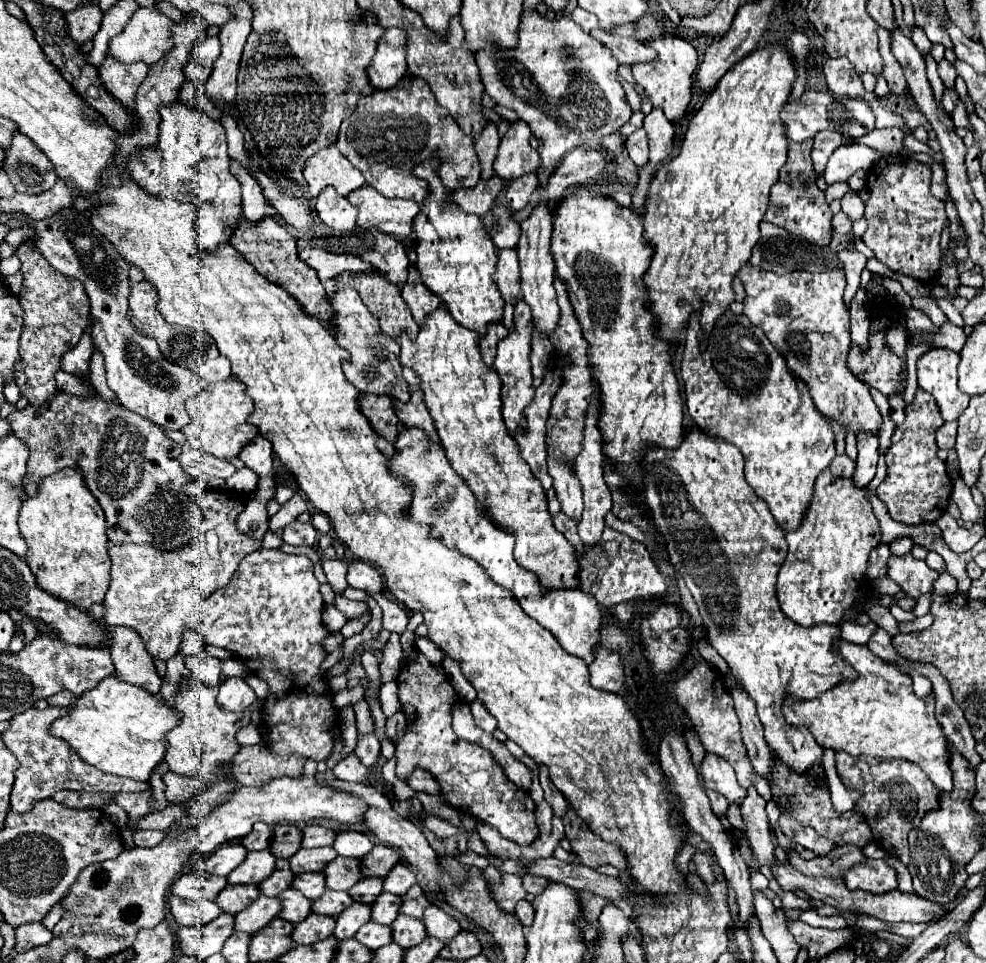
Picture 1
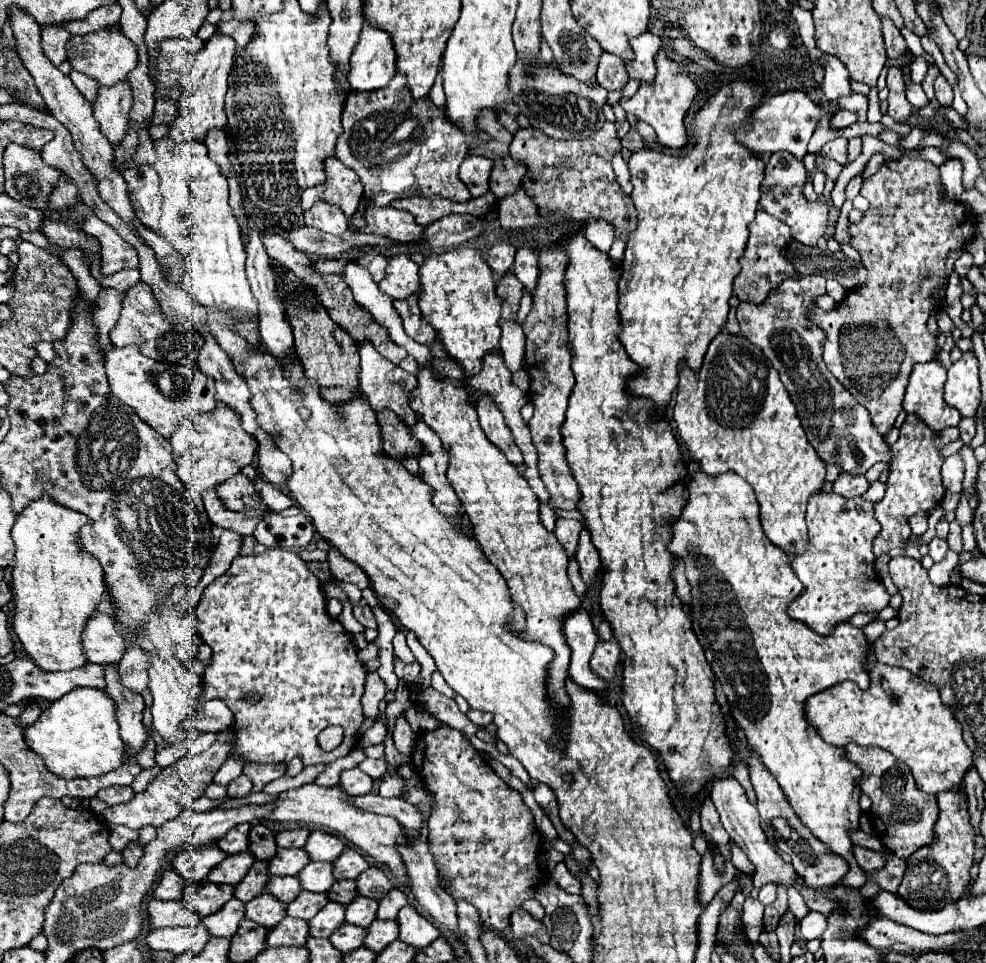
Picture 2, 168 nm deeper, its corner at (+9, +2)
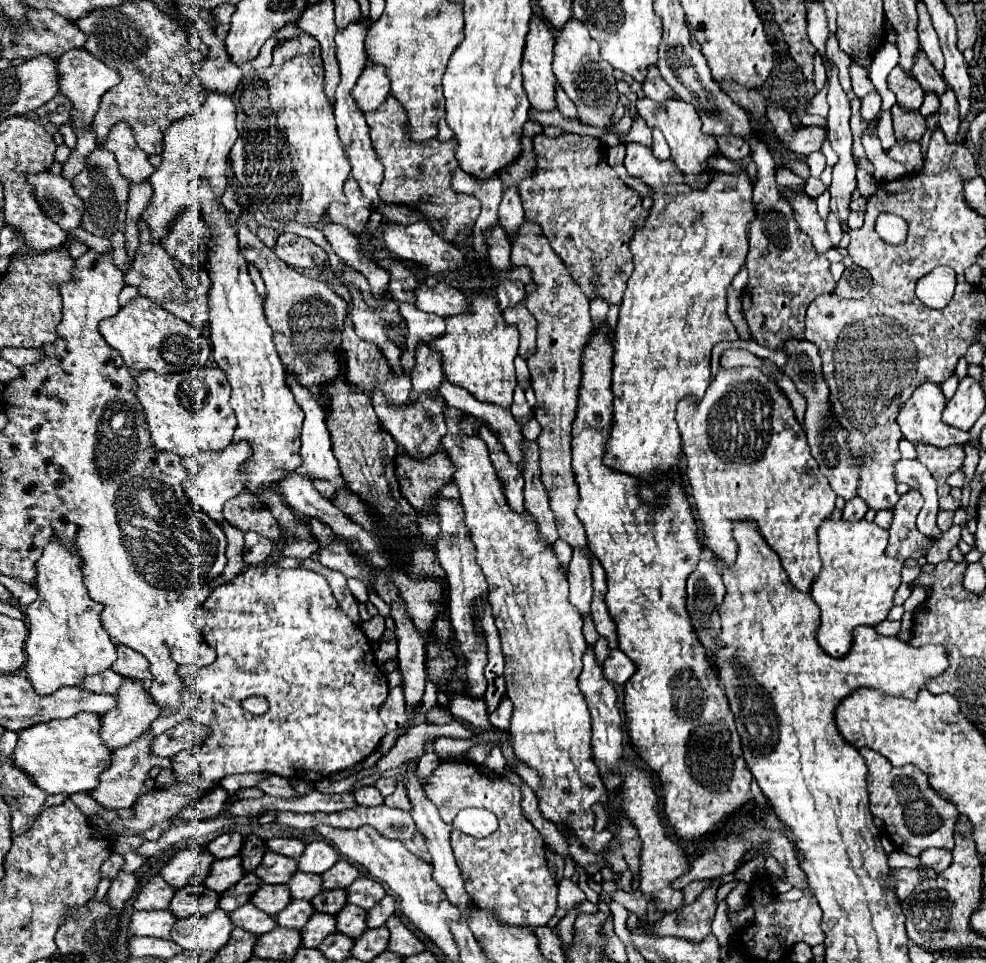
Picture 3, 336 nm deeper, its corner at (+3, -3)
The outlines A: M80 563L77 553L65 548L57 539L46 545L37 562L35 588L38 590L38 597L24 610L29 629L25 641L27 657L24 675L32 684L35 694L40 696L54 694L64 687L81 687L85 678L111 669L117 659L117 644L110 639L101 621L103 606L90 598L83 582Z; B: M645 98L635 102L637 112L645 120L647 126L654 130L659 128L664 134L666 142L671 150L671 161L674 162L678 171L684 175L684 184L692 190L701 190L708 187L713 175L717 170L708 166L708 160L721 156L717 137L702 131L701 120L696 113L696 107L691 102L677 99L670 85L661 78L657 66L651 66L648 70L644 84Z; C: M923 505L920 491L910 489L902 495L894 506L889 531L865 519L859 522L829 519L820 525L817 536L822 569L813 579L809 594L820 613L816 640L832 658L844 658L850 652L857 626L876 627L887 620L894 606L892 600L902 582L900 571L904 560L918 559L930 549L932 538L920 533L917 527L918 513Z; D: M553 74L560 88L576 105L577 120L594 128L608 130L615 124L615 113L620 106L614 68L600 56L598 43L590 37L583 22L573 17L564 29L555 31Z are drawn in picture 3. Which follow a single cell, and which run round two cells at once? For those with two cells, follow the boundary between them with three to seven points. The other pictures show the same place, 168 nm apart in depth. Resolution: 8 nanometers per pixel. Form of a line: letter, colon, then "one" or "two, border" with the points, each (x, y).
A: one
B: two, border (646, 97), (656, 101), (675, 98)
C: two, border (889, 531), (885, 553), (903, 560)
D: one

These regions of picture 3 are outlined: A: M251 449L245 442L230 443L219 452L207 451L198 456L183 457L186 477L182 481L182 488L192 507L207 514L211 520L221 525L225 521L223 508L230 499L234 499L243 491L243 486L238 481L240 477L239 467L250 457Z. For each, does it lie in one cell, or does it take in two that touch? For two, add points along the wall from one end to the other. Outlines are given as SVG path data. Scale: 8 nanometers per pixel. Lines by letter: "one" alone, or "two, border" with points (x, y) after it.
A: one

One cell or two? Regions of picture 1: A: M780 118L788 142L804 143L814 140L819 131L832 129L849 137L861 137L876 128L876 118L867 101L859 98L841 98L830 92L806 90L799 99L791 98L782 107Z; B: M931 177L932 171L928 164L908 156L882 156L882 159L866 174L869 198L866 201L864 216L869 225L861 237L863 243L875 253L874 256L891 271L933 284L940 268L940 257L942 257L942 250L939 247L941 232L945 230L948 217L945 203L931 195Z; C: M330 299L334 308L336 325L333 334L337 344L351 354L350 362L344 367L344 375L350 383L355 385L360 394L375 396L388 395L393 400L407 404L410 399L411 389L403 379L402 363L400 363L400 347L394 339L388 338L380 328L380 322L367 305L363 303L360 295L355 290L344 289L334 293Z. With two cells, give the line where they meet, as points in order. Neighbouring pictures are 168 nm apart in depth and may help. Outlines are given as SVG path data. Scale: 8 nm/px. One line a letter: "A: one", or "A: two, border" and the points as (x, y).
A: one
B: one
C: one

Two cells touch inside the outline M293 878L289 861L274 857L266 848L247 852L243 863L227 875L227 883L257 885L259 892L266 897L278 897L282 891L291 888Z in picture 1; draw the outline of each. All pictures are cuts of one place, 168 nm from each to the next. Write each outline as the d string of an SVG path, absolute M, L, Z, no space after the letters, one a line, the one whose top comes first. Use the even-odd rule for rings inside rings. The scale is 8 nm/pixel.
M268 850L247 852L243 863L227 875L230 885L253 884L263 882L275 869L276 857Z
M276 858L275 869L263 882L257 884L259 892L266 897L278 897L282 891L291 888L293 872L290 871L289 861Z

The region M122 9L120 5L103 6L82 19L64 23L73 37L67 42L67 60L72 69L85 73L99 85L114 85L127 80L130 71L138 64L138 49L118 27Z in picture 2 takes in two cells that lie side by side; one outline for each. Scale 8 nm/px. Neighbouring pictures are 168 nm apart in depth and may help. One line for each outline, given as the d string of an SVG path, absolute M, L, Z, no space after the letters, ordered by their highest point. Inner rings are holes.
M118 4L103 6L91 11L82 19L65 22L64 27L73 36L86 35L86 33L93 33L93 31L100 31L100 29L118 27L121 13L122 9Z
M119 27L100 29L86 35L75 35L67 42L67 60L72 69L85 73L99 85L114 85L127 80L138 64L138 49Z

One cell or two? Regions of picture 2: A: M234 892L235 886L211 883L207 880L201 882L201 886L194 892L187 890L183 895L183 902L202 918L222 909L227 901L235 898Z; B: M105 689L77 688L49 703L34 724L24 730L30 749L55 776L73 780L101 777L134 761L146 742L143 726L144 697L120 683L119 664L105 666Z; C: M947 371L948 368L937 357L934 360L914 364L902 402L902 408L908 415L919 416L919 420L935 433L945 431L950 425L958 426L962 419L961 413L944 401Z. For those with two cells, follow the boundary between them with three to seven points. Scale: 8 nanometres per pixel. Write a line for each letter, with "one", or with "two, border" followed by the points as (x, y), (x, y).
A: one
B: two, border (105, 689), (105, 693), (114, 702), (119, 736), (126, 743), (126, 757), (129, 760)
C: one

